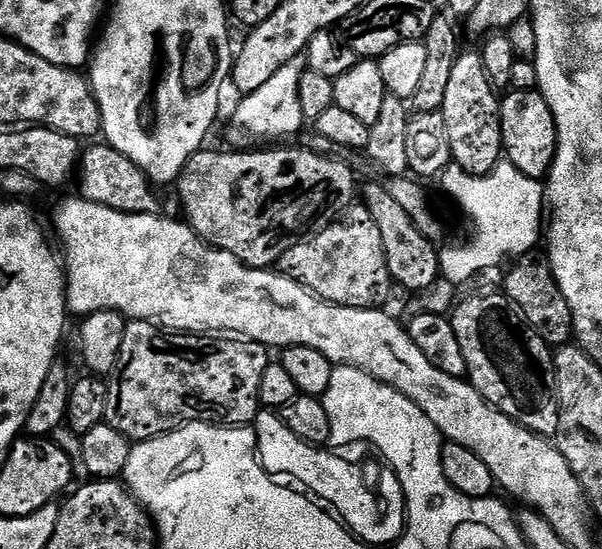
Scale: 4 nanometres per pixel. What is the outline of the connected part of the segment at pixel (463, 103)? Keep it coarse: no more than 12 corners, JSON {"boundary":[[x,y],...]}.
{"boundary":[[477,50],[461,52],[440,109],[453,166],[503,162],[502,104]]}

